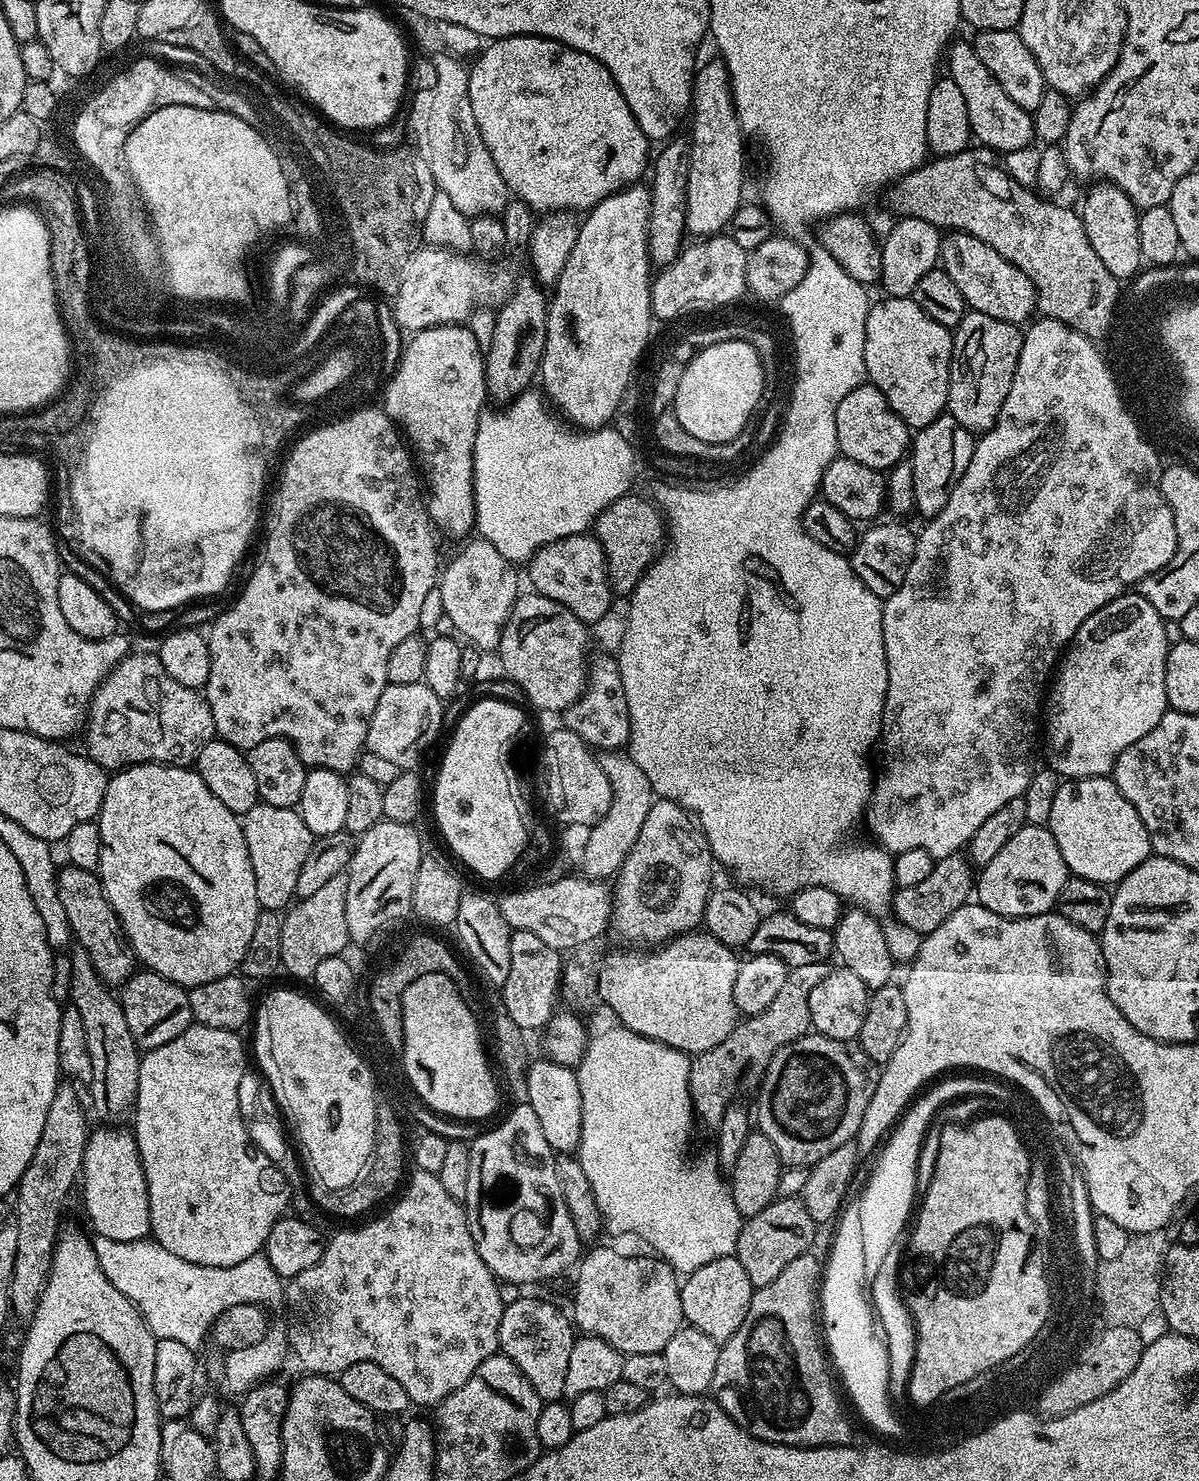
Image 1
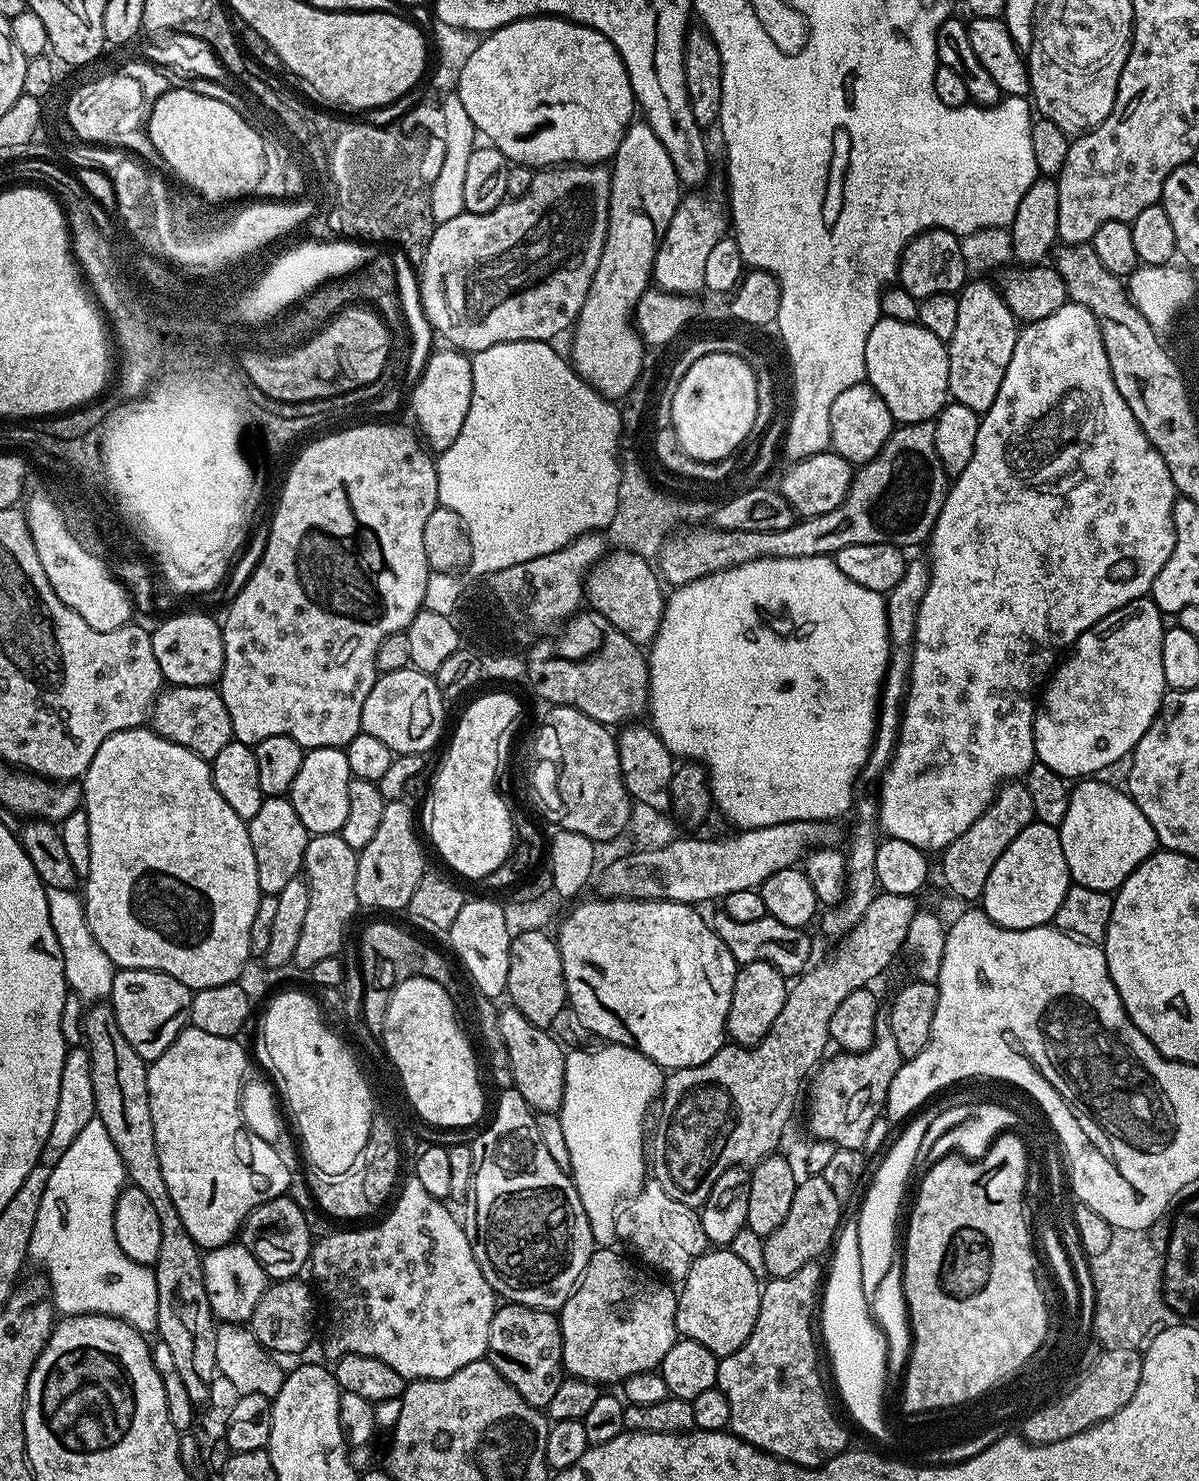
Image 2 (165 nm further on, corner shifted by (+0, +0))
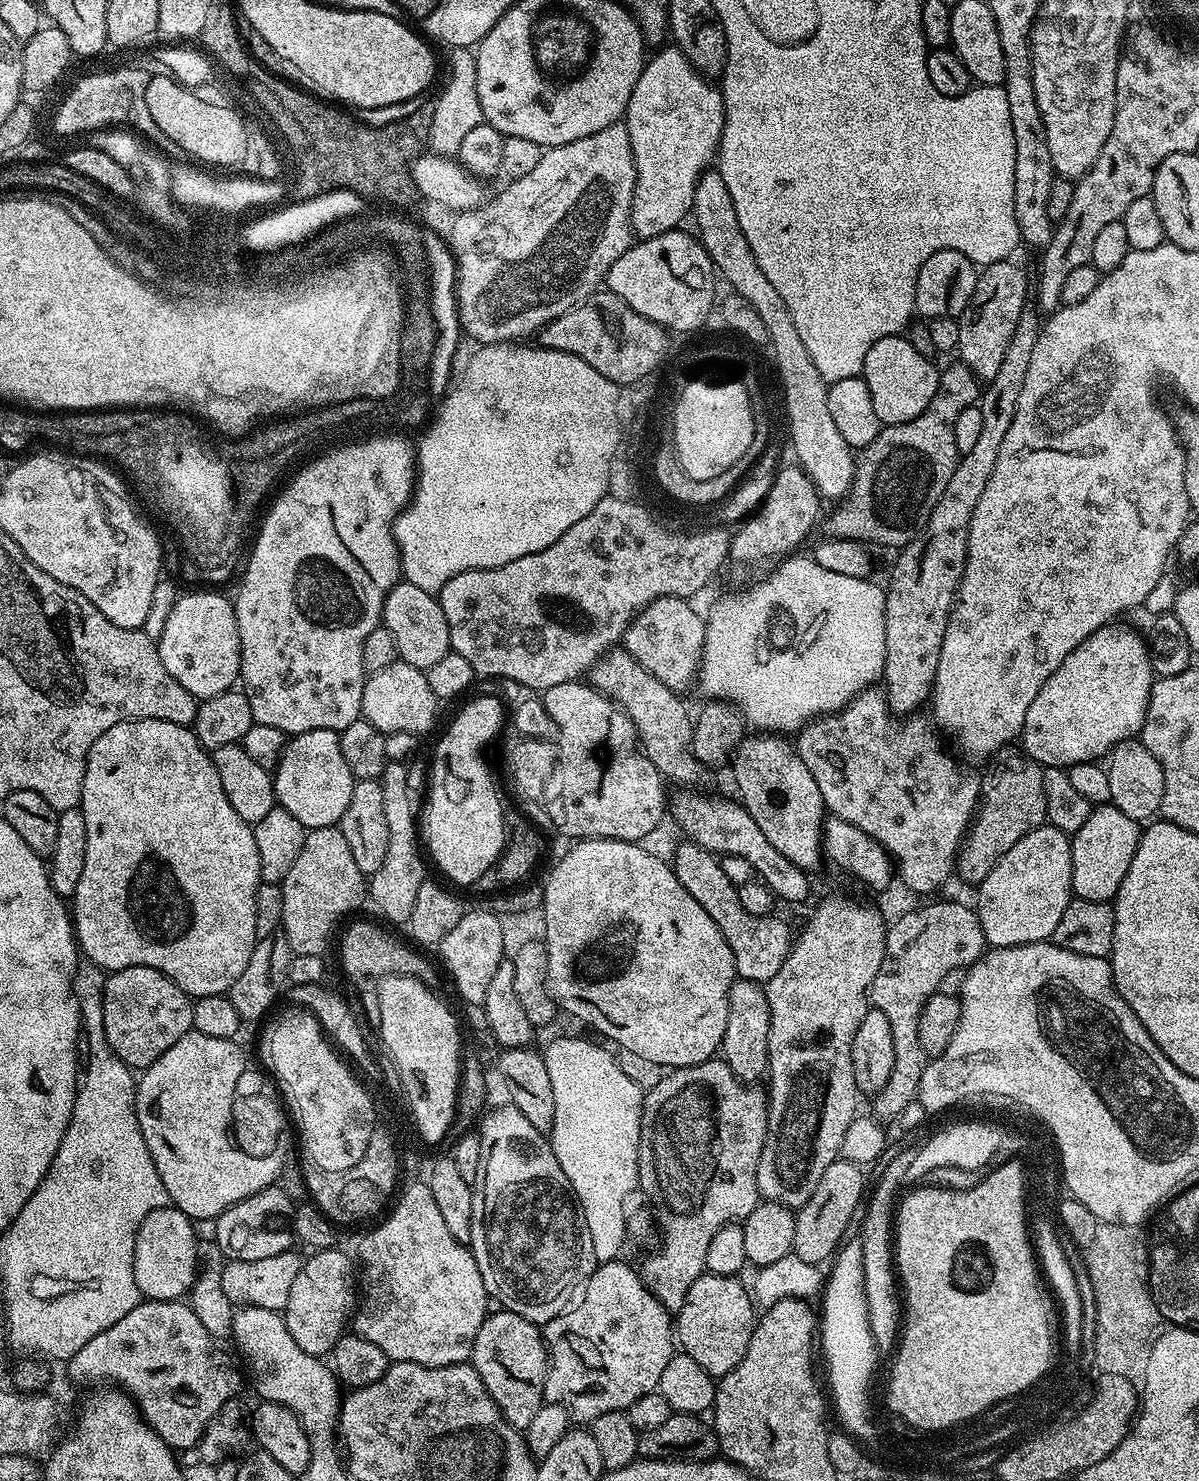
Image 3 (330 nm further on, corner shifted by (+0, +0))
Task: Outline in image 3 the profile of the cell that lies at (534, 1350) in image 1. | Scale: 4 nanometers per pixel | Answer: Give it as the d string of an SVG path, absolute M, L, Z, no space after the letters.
M507 1310L493 1311L482 1322L478 1338L474 1338L470 1363L478 1378L482 1378L482 1386L486 1386L490 1398L494 1398L498 1410L502 1410L506 1422L521 1430L528 1428L534 1414L538 1414L538 1410L546 1403L544 1387L548 1373L548 1348L544 1345L543 1331L518 1314Z

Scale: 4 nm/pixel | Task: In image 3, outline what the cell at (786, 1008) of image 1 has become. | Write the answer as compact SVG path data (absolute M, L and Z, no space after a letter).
M713 1058L689 1068L673 1068L663 1075L642 1096L636 1163L639 1191L644 1191L646 1199L653 1200L650 1212L655 1227L660 1227L660 1249L638 1264L638 1271L658 1302L675 1314L680 1311L690 1286L706 1271L706 1249L714 1234L718 1234L724 1224L743 1222L761 1203L756 1171L766 1138L768 1097L763 1087L739 1080L723 1058Z

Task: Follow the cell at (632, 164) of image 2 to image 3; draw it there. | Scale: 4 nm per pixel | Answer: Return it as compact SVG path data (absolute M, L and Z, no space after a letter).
M675 46L661 47L647 57L638 82L634 82L634 94L630 94L626 123L630 134L630 150L634 158L636 181L632 203L632 230L640 240L666 234L679 229L684 219L689 219L694 190L701 176L709 171L717 155L724 133L724 93L710 82L699 68L684 57L684 51Z

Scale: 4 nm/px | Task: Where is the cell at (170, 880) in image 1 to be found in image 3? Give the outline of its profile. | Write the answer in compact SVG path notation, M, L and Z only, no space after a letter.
M127 720L118 726L110 726L110 730L106 730L106 734L102 734L102 738L98 738L98 742L94 742L94 746L90 746L88 751L86 774L82 782L82 798L80 799L79 809L86 818L86 862L82 865L82 879L78 882L78 890L70 897L70 915L79 951L83 955L85 952L88 955L85 957L91 963L97 964L99 968L105 969L109 973L114 973L130 966L150 966L162 974L166 974L166 978L170 978L186 995L193 998L223 996L228 993L234 986L234 982L238 982L238 978L242 975L242 970L246 970L246 962L250 962L250 954L254 954L254 946L258 939L254 930L254 894L262 882L260 878L260 863L258 862L258 842L254 842L253 825L242 822L242 818L238 818L238 813L234 811L234 806L230 806L230 802L226 798L226 790L222 790L222 781L218 778L218 770L214 770L214 762L209 749L200 745L200 739L196 737L195 731L183 724L162 722L161 720Z

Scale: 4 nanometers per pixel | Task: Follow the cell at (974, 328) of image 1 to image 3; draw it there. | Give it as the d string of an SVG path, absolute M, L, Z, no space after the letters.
M1011 259L989 264L977 275L974 294L968 303L968 309L959 317L958 360L972 369L981 381L987 382L998 374L1002 358L1006 358L1006 349L1014 330L1018 330L1018 318L1030 300L1030 276L1027 276Z

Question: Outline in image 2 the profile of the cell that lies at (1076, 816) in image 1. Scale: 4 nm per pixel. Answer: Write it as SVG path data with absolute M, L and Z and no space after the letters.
M1084 778L1072 788L1066 818L1058 827L1071 883L1112 894L1158 845L1154 826L1146 822L1146 814L1138 810L1127 791L1100 779L1104 778Z

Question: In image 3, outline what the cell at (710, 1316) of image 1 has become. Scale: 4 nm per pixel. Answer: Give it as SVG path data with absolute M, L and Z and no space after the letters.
M705 1271L690 1286L680 1311L674 1316L674 1336L683 1355L694 1358L706 1374L719 1378L730 1374L742 1358L756 1329L758 1308L747 1283L740 1276L723 1276Z

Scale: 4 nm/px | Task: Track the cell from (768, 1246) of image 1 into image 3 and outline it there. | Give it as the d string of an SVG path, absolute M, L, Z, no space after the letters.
M843 1158L830 1162L830 1166L822 1170L822 1178L818 1178L814 1194L810 1194L810 1198L796 1212L792 1251L798 1258L802 1258L802 1262L823 1265L823 1260L828 1255L829 1259L841 1247L842 1241L849 1235L847 1232L852 1224L852 1215L855 1214L860 1199L862 1204L866 1196L864 1172L861 1165Z

